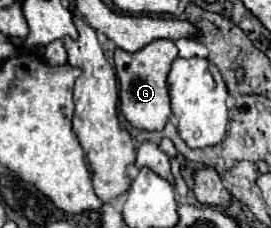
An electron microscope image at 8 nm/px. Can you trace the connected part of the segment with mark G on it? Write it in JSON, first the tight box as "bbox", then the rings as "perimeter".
{"bbox":[113,39,177,131],"perimeter":[[[155,39],[153,43],[147,43],[143,49],[135,53],[115,49],[113,61],[119,79],[121,111],[133,127],[147,131],[161,131],[169,121],[171,107],[167,91],[167,73],[175,57],[177,57],[177,47],[171,39]]]}

